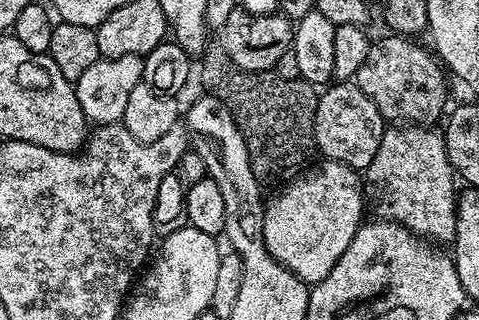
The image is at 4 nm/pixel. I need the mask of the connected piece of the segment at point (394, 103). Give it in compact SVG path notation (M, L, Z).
M386 34L383 40L375 39L368 50L368 58L364 58L364 66L360 66L356 83L372 102L376 102L376 110L380 110L383 121L434 126L447 111L447 73L433 51L425 52L413 42L413 39L397 34Z

